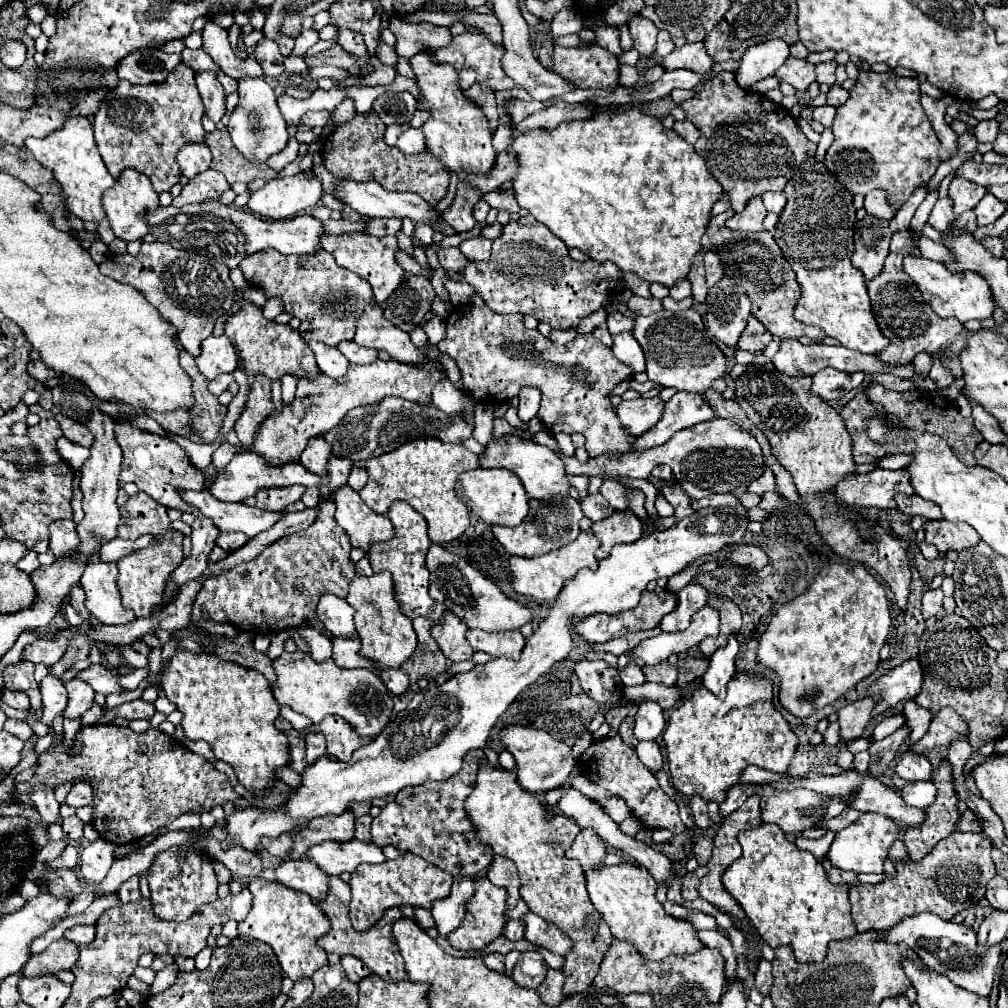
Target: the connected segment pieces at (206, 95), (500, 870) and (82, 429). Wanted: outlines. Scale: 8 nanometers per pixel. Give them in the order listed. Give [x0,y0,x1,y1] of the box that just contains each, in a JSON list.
[[195,71,225,123],[487,857,519,909],[55,413,95,447]]

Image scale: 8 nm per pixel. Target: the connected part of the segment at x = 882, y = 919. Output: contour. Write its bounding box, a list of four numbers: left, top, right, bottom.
[849,831,995,933]

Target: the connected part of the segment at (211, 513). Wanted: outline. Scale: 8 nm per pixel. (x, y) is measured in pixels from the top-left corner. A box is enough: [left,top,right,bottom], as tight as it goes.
[181,491,283,539]

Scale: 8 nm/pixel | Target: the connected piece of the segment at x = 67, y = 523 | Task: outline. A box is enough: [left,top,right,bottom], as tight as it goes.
[49,519,77,557]

